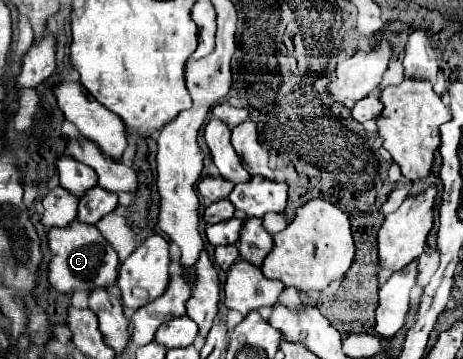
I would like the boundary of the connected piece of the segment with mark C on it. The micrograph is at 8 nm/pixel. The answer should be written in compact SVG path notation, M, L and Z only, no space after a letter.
M73 221L67 229L65 227L53 227L53 231L47 233L49 239L49 251L51 259L47 263L47 279L51 287L59 293L75 293L75 291L87 291L93 289L109 289L117 279L117 253L103 239L97 227L85 227L79 221Z

